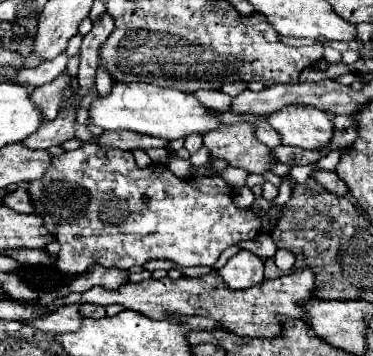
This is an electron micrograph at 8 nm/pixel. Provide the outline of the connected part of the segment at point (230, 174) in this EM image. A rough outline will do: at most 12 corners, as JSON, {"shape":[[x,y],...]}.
{"shape":[[227,167],[223,179],[229,185],[243,187],[247,171]]}

